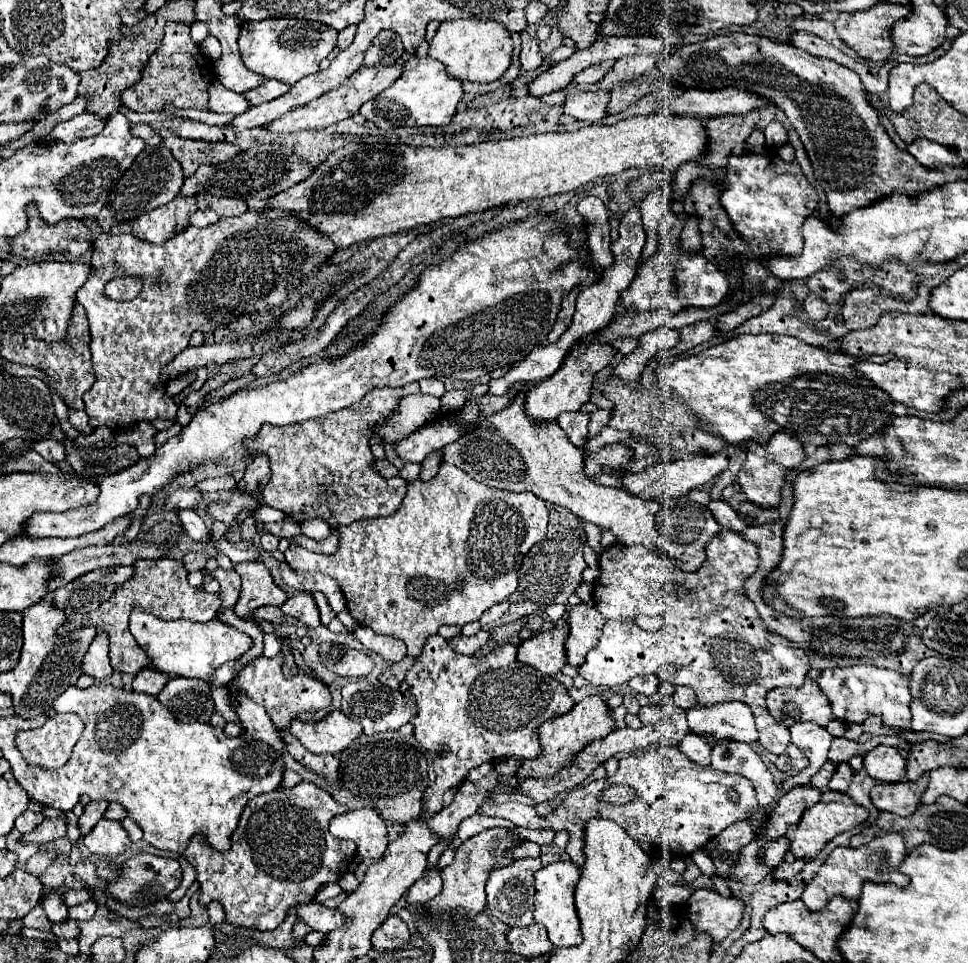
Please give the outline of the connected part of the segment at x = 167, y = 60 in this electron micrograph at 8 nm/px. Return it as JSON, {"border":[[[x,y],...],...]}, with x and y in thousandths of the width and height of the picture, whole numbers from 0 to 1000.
{"border":[[[175,23],[168,42],[160,56],[152,62],[146,83],[125,96],[125,106],[137,116],[164,116],[170,108],[181,112],[214,114],[214,85],[220,83],[220,66],[208,56],[208,50],[197,42],[195,27]]]}

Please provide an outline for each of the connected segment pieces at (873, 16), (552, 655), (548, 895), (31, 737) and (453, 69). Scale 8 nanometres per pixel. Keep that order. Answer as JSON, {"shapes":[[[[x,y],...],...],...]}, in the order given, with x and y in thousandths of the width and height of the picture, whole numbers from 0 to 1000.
{"shapes":[[[[908,2],[906,6],[900,6],[898,10],[885,12],[885,15],[867,15],[863,25],[863,31],[867,39],[879,48],[889,60],[902,62],[902,64],[912,64],[923,56],[923,44],[918,31],[923,29],[923,23],[929,19],[935,19],[941,12],[941,6],[931,6],[931,4],[920,4],[920,2]]],[[[580,646],[567,656],[559,656],[534,673],[534,685],[538,690],[551,692],[561,700],[575,700],[584,692],[584,665],[588,660],[588,648]]],[[[571,895],[567,899],[561,899],[553,908],[553,957],[563,962],[567,968],[567,976],[573,982],[596,982],[600,978],[600,964],[598,964],[598,951],[594,947],[592,926],[598,916],[600,903],[592,895]]],[[[59,741],[42,756],[20,760],[15,771],[28,793],[59,798],[73,787],[73,779],[86,760],[86,750],[77,741]]],[[[470,19],[456,23],[449,39],[443,44],[443,58],[454,62],[462,77],[472,83],[485,85],[509,85],[522,77],[528,66],[530,42],[522,27],[509,21],[491,21],[491,19]]]]}

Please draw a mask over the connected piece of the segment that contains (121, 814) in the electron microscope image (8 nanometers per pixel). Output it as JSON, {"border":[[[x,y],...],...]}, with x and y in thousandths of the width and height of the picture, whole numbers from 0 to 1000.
{"border":[[[115,833],[111,843],[108,843],[108,849],[113,849],[113,852],[127,852],[127,849],[131,849],[131,841],[123,833]]]}

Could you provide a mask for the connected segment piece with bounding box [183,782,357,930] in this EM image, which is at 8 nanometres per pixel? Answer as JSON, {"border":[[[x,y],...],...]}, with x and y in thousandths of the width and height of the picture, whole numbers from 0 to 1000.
{"border":[[[311,812],[303,818],[286,818],[282,822],[263,827],[251,841],[247,849],[245,864],[239,868],[239,883],[224,885],[208,872],[208,868],[199,868],[193,883],[189,885],[191,893],[201,901],[204,916],[208,918],[206,939],[214,941],[216,937],[226,937],[232,945],[235,957],[241,962],[253,962],[263,966],[284,966],[296,951],[299,945],[309,939],[323,937],[327,924],[340,916],[348,916],[367,891],[369,879],[361,872],[348,872],[340,864],[340,854],[344,847],[358,843],[356,835],[344,831],[344,827],[334,820],[330,814]]]}

